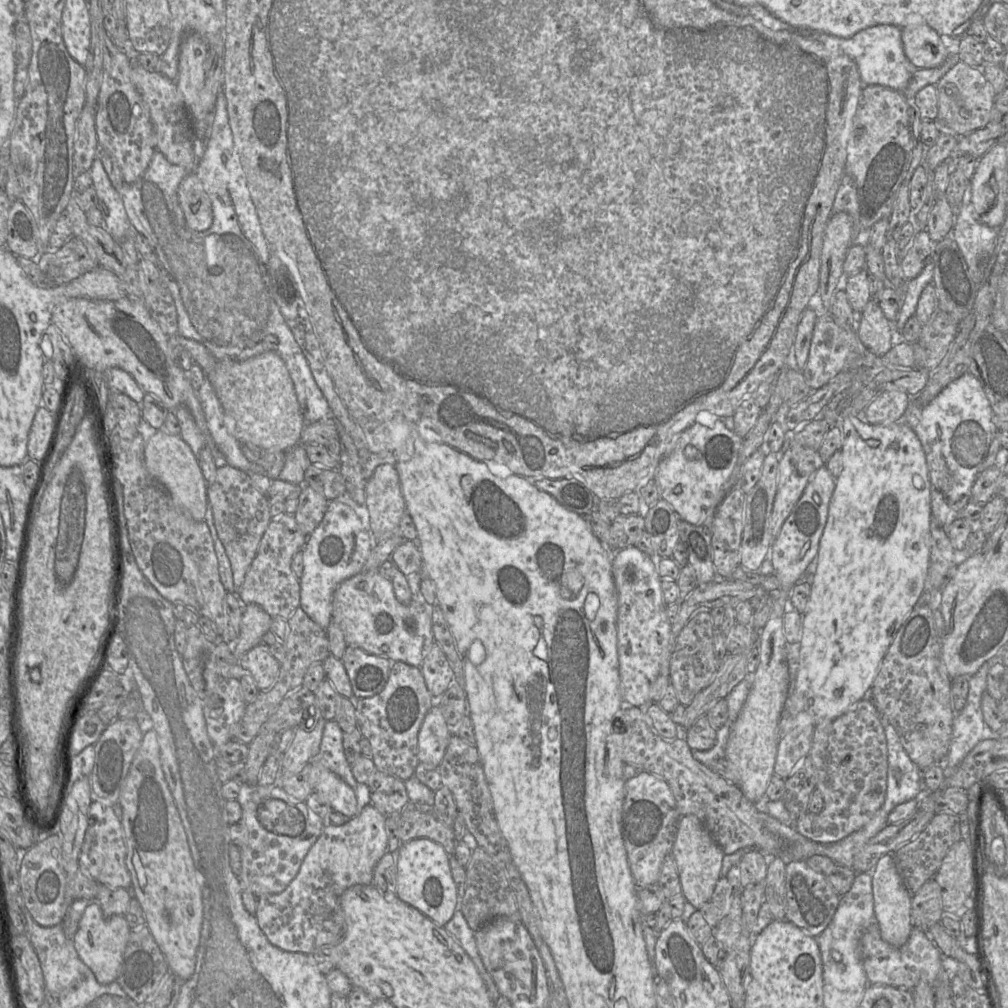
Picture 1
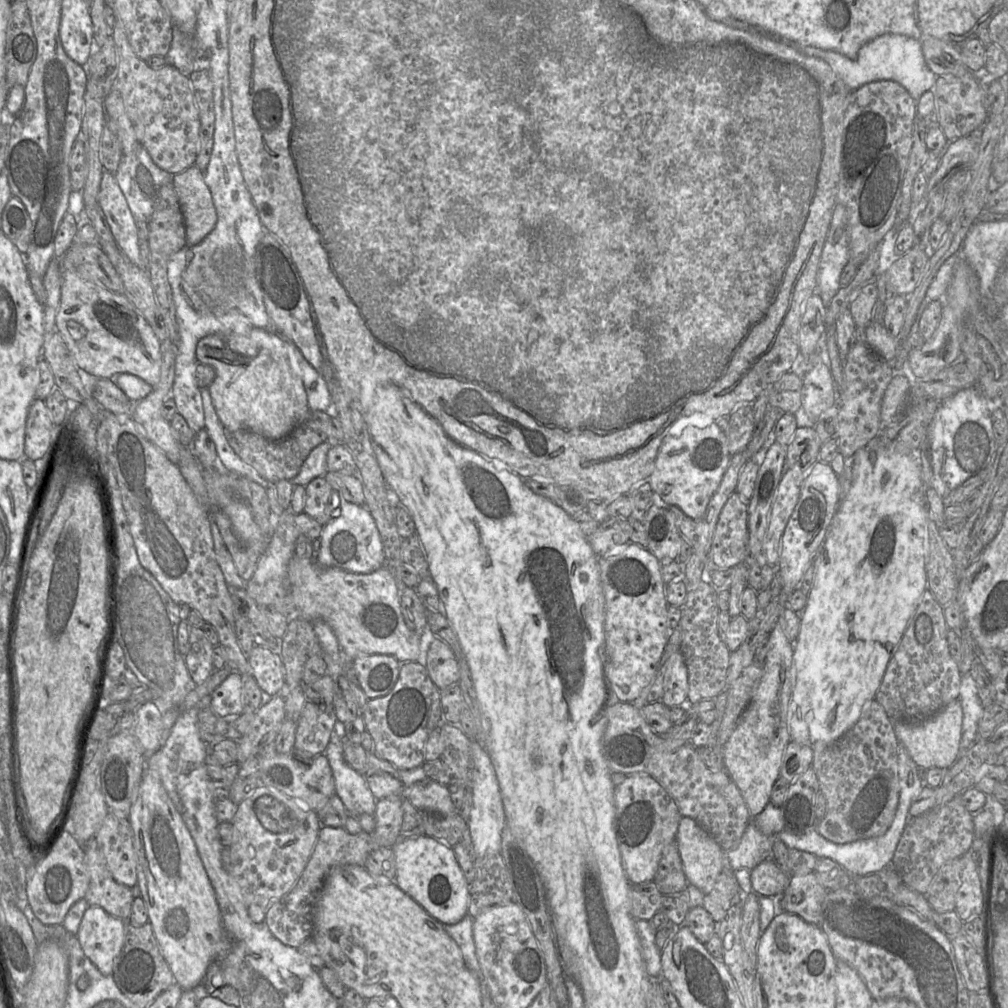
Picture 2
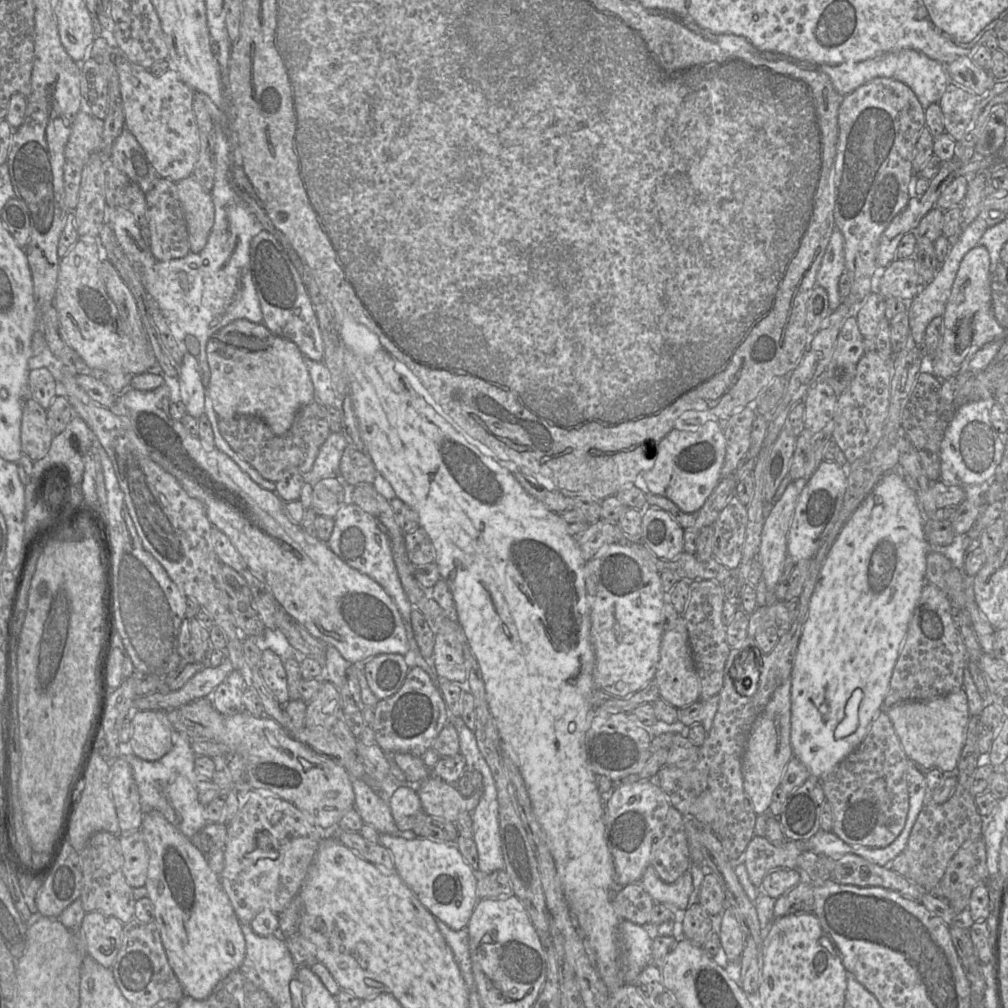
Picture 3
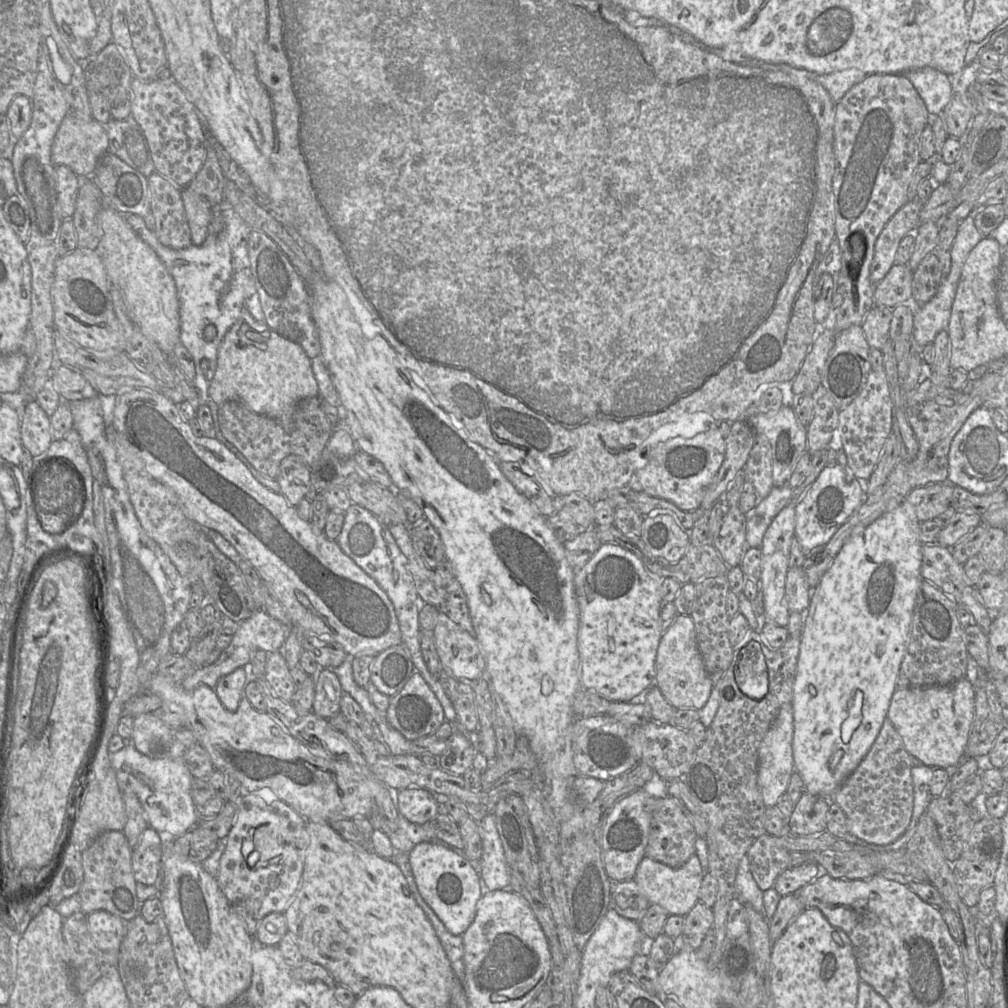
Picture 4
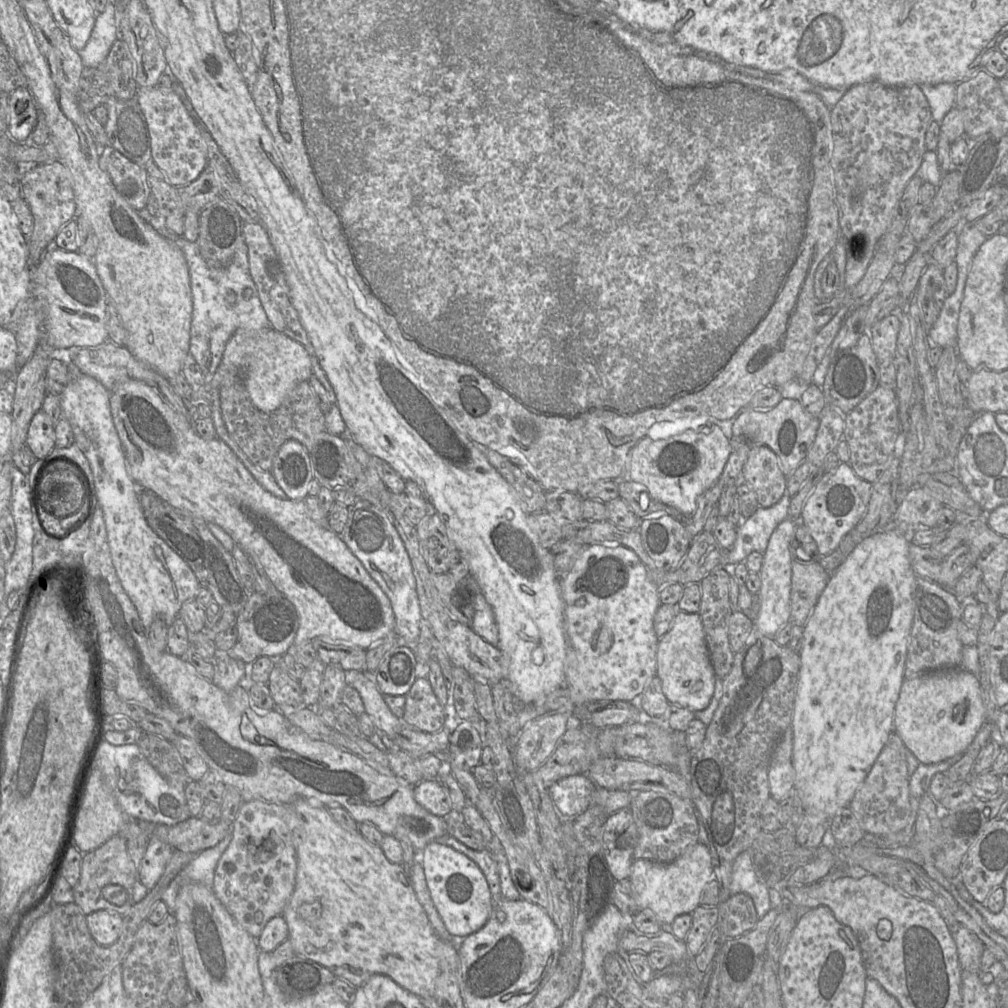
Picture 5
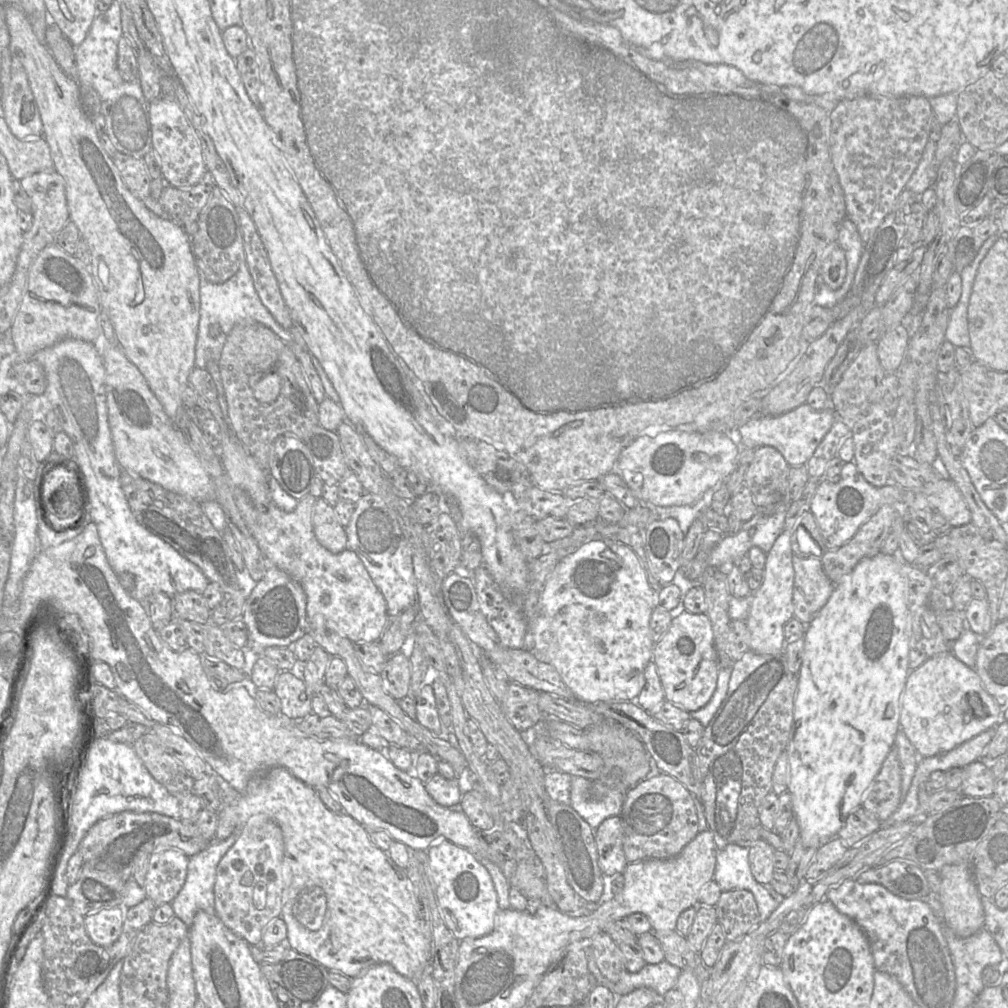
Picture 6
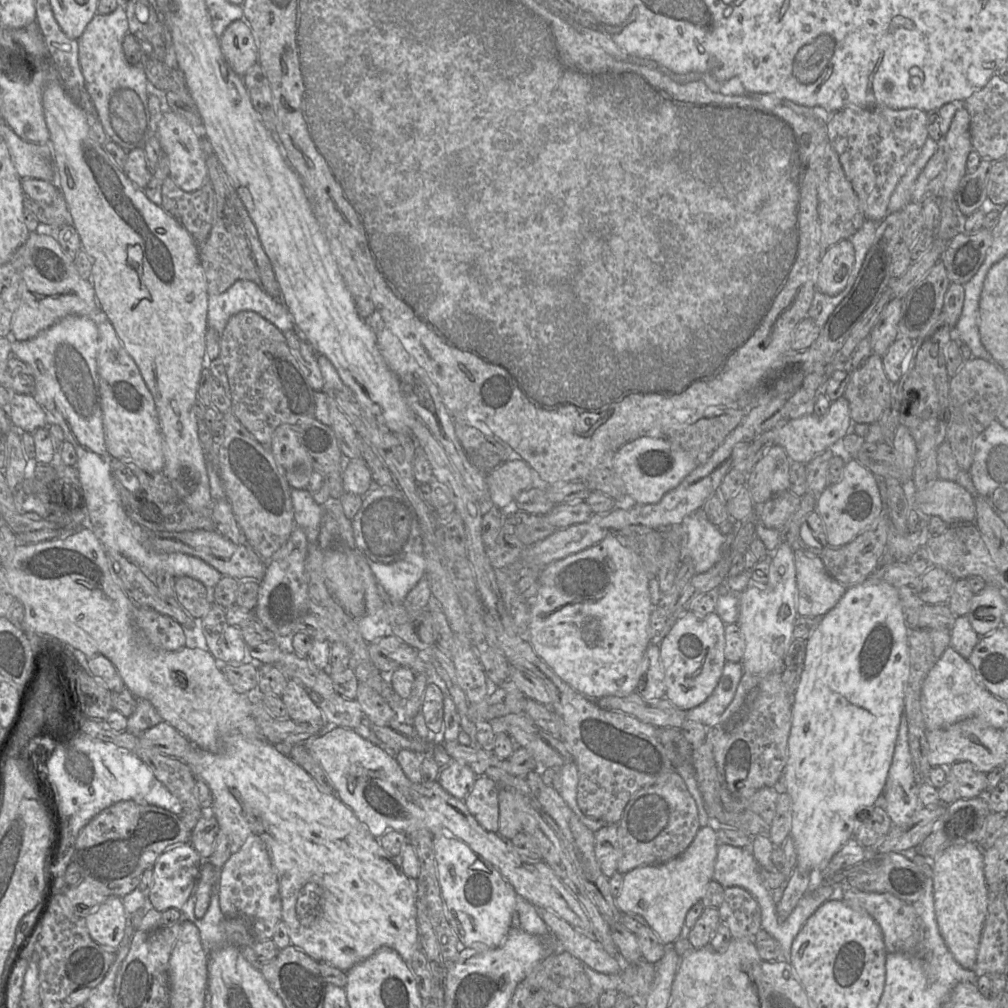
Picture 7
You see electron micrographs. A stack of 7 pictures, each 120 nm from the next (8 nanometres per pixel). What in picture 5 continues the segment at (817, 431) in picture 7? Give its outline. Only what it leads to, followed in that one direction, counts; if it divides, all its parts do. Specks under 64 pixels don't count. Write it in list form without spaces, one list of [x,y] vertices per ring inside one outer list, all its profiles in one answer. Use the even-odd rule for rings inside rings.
[[[782,400],[771,409],[744,407],[732,419],[732,434],[737,439],[745,439],[751,445],[764,445],[778,457],[781,471],[789,477],[806,460],[819,428],[819,417],[808,414],[800,400]]]

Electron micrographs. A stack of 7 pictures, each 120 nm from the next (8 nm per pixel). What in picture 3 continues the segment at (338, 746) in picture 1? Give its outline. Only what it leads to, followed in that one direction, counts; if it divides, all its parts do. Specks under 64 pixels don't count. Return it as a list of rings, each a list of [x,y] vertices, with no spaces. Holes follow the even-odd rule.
[[[351,777],[355,794],[354,808],[364,823],[375,828],[379,833],[387,833],[406,838],[416,838],[412,829],[400,831],[393,819],[388,802],[383,800],[378,791],[365,781]]]

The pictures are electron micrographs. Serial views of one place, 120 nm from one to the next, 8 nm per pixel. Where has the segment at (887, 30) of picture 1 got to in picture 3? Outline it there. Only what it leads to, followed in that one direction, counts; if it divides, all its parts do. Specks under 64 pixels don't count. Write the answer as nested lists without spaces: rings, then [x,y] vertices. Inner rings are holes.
[[[912,48],[886,53],[857,63],[820,65],[818,70],[828,75],[834,88],[842,97],[875,78],[890,78],[900,81],[914,92],[924,110],[932,103],[939,103],[949,84],[949,76],[944,63]]]

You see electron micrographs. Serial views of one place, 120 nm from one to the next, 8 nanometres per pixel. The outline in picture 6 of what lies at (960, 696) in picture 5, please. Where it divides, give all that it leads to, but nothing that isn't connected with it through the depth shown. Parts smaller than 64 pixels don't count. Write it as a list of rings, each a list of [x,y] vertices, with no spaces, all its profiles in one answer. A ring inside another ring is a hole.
[[[950,650],[933,656],[910,671],[901,695],[899,724],[919,758],[926,758],[948,752],[980,733],[996,727],[1002,721],[1002,713],[1003,708],[985,690],[975,669],[958,660]]]

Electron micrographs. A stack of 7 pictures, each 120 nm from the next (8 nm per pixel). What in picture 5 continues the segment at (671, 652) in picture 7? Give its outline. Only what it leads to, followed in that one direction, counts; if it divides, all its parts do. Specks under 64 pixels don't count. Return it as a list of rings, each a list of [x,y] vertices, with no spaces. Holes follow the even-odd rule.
[[[678,611],[669,631],[659,639],[656,676],[661,681],[662,691],[670,705],[698,712],[710,704],[716,675],[709,658],[703,624],[698,613]]]

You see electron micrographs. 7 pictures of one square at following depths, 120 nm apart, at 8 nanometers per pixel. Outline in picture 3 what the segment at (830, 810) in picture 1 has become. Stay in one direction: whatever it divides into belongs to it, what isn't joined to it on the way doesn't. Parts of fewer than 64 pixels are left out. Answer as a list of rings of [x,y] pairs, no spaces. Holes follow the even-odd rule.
[[[884,708],[873,719],[860,745],[834,769],[820,778],[825,798],[833,811],[832,832],[850,845],[883,848],[890,845],[904,828],[908,809],[909,792],[907,783],[908,758]]]

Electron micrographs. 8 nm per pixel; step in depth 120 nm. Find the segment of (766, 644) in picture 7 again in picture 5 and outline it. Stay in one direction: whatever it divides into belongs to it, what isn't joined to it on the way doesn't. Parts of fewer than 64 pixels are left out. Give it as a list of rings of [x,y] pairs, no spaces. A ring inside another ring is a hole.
[[[791,518],[783,520],[773,531],[766,551],[763,554],[763,563],[759,572],[761,587],[758,593],[760,608],[754,619],[755,629],[767,637],[773,638],[782,627],[791,621],[790,593],[792,577],[792,556],[790,545],[793,539],[796,522]]]

